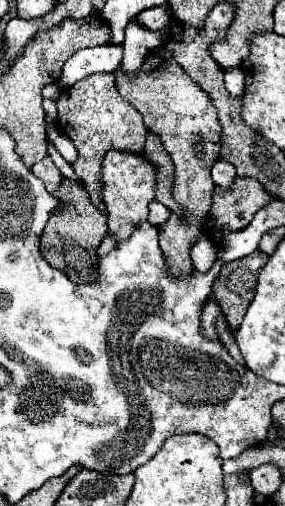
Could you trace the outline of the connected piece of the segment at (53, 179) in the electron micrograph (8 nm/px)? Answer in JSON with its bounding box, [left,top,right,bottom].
[31,155,63,193]

